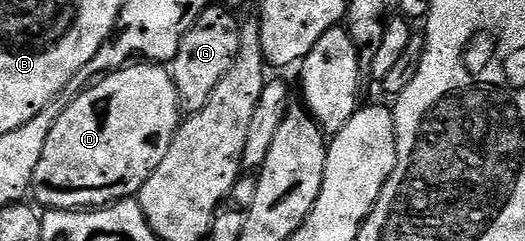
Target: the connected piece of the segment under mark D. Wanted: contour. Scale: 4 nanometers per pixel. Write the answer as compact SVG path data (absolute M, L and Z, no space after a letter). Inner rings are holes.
M135 60L121 67L120 70L113 70L109 74L102 75L98 80L92 81L86 90L82 90L63 109L57 124L53 124L53 132L49 132L49 140L45 140L45 152L41 152L41 161L37 163L37 172L31 181L33 198L34 194L36 198L34 201L47 210L82 210L84 208L102 208L121 198L135 198L139 189L145 184L145 180L149 180L149 176L153 176L157 164L161 164L161 160L165 160L165 152L169 152L169 144L175 138L175 133L179 131L180 121L181 111L177 88L171 79L171 71L166 65L146 60Z

